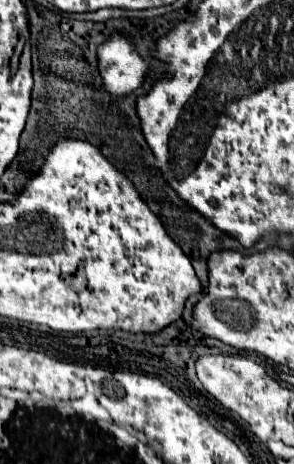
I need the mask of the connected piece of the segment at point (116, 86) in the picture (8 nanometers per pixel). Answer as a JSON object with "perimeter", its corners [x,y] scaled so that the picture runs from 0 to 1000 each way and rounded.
{"perimeter":[[[381,71],[381,80],[340,97],[333,136],[354,183],[388,209],[435,205],[469,192],[503,153],[490,127],[469,123],[449,93],[408,71]]]}

